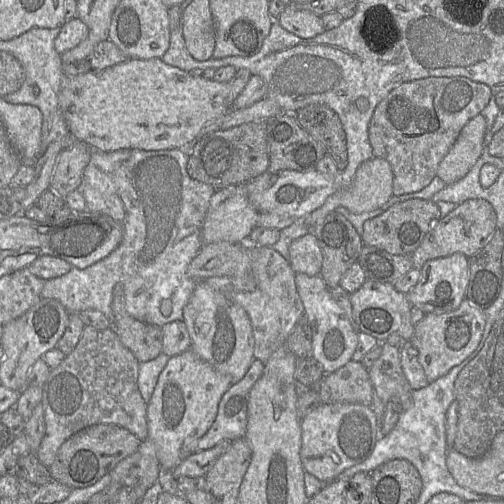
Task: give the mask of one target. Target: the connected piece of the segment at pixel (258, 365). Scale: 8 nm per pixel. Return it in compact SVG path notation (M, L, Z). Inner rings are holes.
M254 358L245 376L224 393L216 418L209 430L198 440L196 450L207 450L223 440L232 442L245 437L249 392L261 377L264 364Z

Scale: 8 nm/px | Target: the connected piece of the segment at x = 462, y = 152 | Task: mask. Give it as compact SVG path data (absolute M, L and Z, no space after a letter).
M481 114L470 119L438 165L436 176L446 185L463 178L482 154L485 133L486 121Z

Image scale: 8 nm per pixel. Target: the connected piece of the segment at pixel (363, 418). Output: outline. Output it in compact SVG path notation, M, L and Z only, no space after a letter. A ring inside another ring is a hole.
M359 403L320 404L301 420L300 458L304 470L324 484L366 460L379 438L378 420L371 406Z

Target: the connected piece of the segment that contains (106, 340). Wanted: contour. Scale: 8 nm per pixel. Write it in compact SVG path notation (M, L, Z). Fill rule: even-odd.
M84 326L75 349L61 364L51 369L48 379L42 386L42 401L45 418L45 435L36 454L38 460L49 468L61 445L72 435L92 425L108 424L123 427L134 434L141 442L148 438L147 403L138 389L139 362L133 353L120 341L112 327L98 330Z

